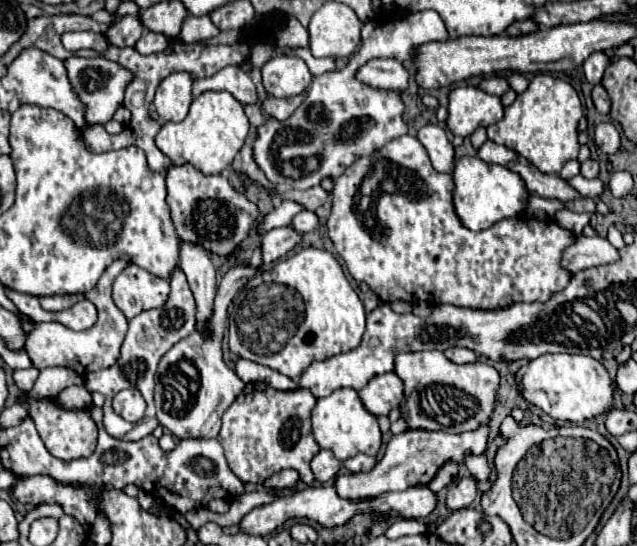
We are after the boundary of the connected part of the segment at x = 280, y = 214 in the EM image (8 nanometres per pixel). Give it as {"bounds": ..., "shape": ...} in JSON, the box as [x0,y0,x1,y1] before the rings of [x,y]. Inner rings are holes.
{"bounds":[260,199,304,233],"shape":[[[290,199],[282,201],[280,205],[276,205],[276,209],[272,213],[268,213],[264,219],[262,219],[262,225],[260,225],[260,233],[266,233],[274,227],[286,227],[292,223],[294,215],[300,213],[304,207],[300,207],[300,203],[292,203]]]}

